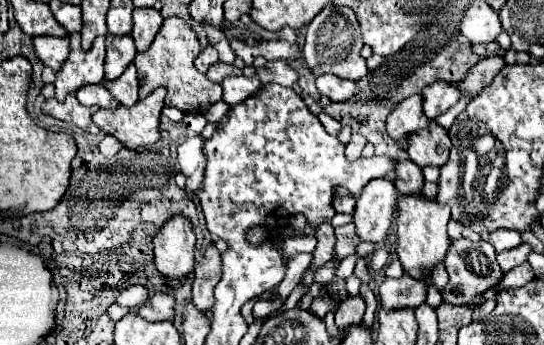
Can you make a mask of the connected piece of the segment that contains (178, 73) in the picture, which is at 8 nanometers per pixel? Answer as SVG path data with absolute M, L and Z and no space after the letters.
M169 17L163 21L155 41L145 53L137 53L135 65L139 71L139 97L145 99L153 89L165 87L165 105L177 107L183 113L205 113L213 103L221 101L223 89L219 83L209 81L205 75L197 73L193 61L201 53L201 45L197 41L197 35L191 31L191 27L179 19L179 17Z

